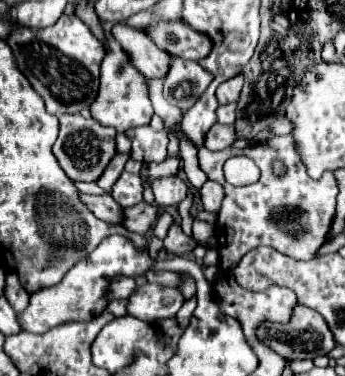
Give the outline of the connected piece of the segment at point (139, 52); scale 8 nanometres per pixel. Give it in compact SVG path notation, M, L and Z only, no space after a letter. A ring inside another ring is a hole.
M117 24L115 28L115 38L121 38L123 48L129 52L133 66L137 70L141 70L141 74L145 74L147 78L165 78L165 74L169 72L169 54L165 54L163 50L157 50L157 46L153 46L153 42L149 42L147 34L141 34L125 24Z

